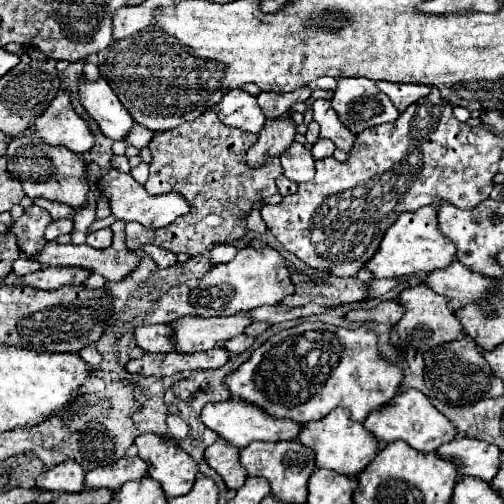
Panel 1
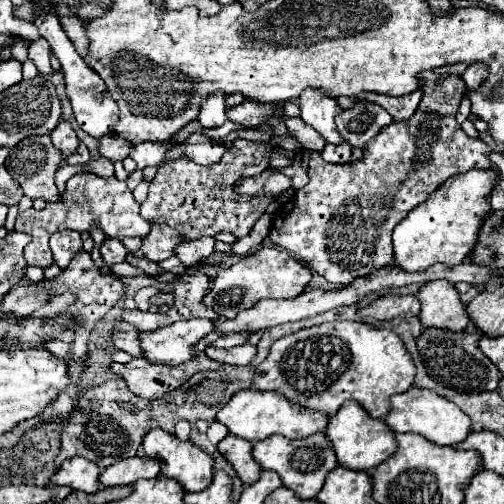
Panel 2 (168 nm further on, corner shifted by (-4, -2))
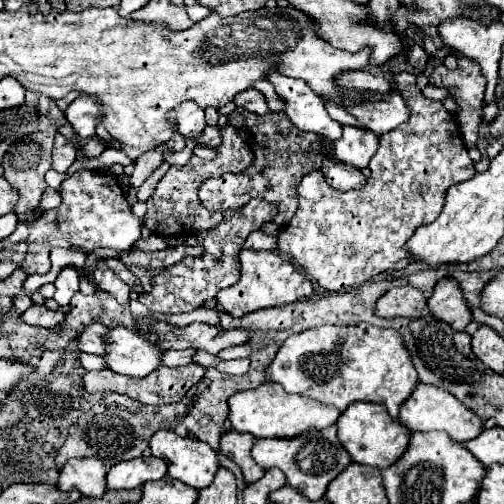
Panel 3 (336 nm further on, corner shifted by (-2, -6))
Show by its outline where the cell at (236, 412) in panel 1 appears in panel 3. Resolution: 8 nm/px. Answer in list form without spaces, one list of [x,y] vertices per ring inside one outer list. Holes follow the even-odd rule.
[[[263,382],[255,390],[237,392],[229,400],[229,422],[235,432],[251,434],[253,438],[293,438],[309,430],[321,430],[337,422],[339,410],[329,408],[317,400],[289,394],[275,382]]]

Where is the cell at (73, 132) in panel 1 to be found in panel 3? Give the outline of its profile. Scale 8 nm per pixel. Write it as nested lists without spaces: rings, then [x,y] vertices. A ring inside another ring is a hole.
[[[55,134],[55,144],[53,144],[53,170],[57,172],[65,172],[73,162],[75,162],[75,146],[63,136],[63,134]]]

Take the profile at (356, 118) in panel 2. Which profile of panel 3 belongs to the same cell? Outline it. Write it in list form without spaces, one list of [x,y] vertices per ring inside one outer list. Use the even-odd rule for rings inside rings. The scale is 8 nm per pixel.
[[[345,126],[343,136],[329,146],[333,156],[341,162],[353,164],[357,168],[365,168],[373,154],[379,148],[379,136],[375,132],[369,132],[367,128],[355,128]]]

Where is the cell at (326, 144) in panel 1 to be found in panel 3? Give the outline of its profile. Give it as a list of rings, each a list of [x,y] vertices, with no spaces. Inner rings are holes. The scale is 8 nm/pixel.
[[[325,160],[325,164],[321,166],[323,174],[325,174],[325,180],[329,182],[329,186],[333,186],[335,190],[353,190],[353,188],[361,188],[365,184],[365,176],[359,168],[353,168],[345,162],[331,162],[331,160]]]

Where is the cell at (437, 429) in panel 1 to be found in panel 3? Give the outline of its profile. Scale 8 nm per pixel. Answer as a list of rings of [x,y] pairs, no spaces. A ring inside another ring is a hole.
[[[421,382],[413,390],[413,394],[405,400],[405,404],[401,404],[399,422],[413,432],[443,430],[449,434],[451,440],[461,442],[461,444],[477,438],[481,434],[481,424],[483,424],[483,420],[475,412],[471,412],[465,404],[461,404],[453,394],[449,394],[437,386],[431,386],[431,384],[421,384]]]

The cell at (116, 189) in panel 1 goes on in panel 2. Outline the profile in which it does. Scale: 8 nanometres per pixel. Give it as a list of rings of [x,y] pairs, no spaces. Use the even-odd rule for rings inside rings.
[[[79,172],[67,180],[67,188],[63,200],[55,204],[47,204],[43,210],[25,210],[19,212],[15,222],[15,232],[31,234],[31,244],[25,248],[25,260],[29,266],[49,268],[53,264],[53,256],[49,256],[49,236],[59,230],[75,230],[79,234],[89,234],[93,228],[103,230],[107,238],[127,238],[127,236],[147,236],[151,224],[141,218],[139,204],[135,202],[131,190],[125,182],[111,178],[101,178],[89,172]]]

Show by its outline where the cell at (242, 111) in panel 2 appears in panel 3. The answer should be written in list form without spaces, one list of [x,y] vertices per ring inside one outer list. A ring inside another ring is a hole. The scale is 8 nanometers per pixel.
[[[207,126],[205,132],[203,132],[199,138],[187,140],[187,146],[189,146],[189,148],[195,148],[195,146],[199,146],[199,144],[217,148],[217,146],[221,144],[221,128],[219,128],[219,126]]]

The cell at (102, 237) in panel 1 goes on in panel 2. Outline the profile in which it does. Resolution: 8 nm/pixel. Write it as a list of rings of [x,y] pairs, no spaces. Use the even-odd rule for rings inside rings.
[[[107,238],[101,246],[101,256],[103,256],[103,262],[107,266],[113,266],[113,264],[119,264],[119,262],[125,262],[125,256],[127,256],[127,250],[125,246],[119,242],[119,240],[111,240]]]

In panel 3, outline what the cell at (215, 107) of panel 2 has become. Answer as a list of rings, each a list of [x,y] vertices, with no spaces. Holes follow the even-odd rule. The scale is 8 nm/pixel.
[[[193,102],[181,104],[177,110],[169,112],[169,118],[175,122],[177,132],[185,138],[197,138],[205,130],[205,112]]]

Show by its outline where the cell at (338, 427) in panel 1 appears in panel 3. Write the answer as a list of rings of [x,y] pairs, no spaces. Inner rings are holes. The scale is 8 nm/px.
[[[353,402],[335,422],[337,426],[337,436],[341,444],[347,448],[349,456],[357,464],[365,466],[375,466],[375,468],[387,468],[395,464],[397,458],[405,452],[409,444],[409,430],[399,424],[399,420],[393,420],[381,404],[371,404],[371,402]]]

